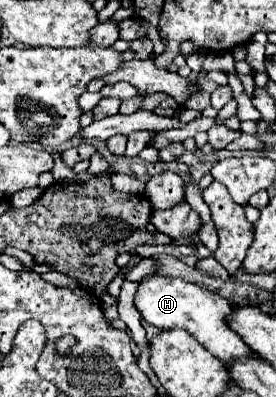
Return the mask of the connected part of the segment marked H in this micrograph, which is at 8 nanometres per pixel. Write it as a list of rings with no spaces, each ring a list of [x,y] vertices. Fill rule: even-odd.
[[[152,274],[138,282],[138,290],[134,294],[134,306],[140,312],[142,320],[156,328],[184,328],[188,330],[208,352],[220,358],[224,364],[230,364],[236,358],[252,356],[254,352],[244,344],[244,340],[234,334],[226,324],[226,314],[232,312],[228,300],[224,300],[218,292],[210,292],[208,288],[196,286],[192,282],[180,282],[178,278]]]

